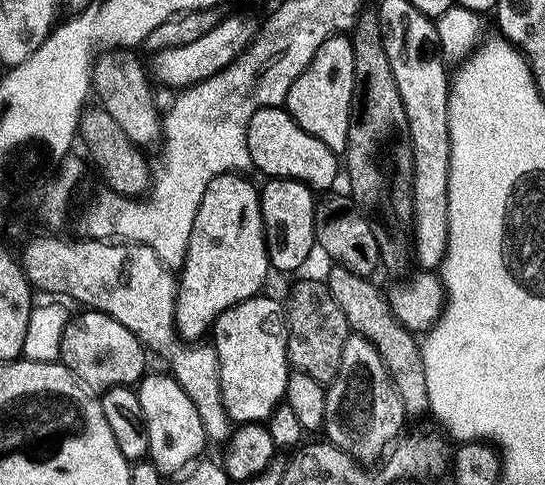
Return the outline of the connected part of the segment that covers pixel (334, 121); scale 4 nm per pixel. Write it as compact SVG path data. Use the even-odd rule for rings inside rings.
M354 39L330 40L325 42L325 46L321 46L321 50L317 50L305 74L301 74L297 82L293 82L293 90L289 90L285 110L295 119L297 126L305 130L305 134L313 134L317 142L325 142L325 146L329 146L329 150L336 154L346 153L356 82L357 58Z

